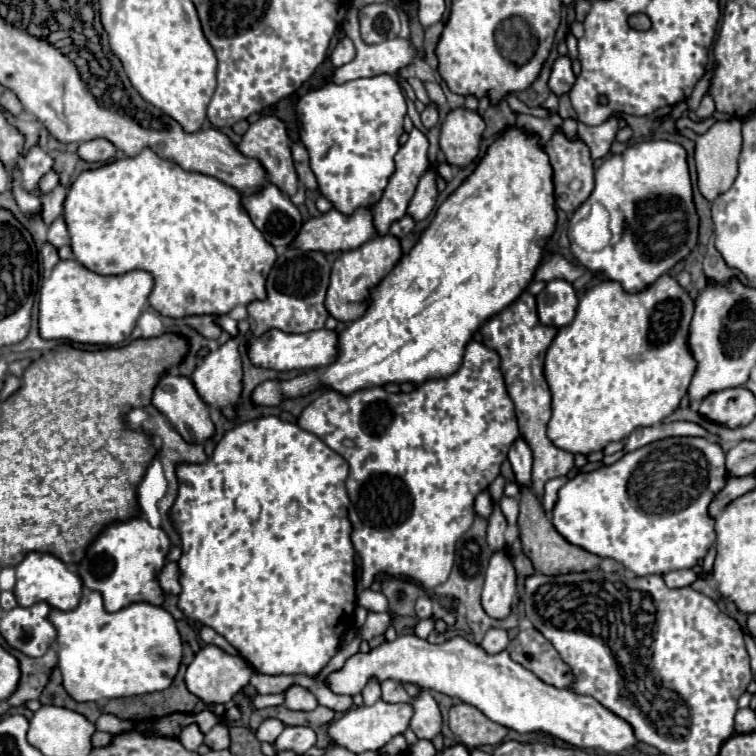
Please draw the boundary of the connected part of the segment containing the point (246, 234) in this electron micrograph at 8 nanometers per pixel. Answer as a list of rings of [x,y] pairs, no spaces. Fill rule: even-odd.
[[[150,148],[138,156],[114,160],[96,170],[82,172],[64,202],[64,220],[70,232],[74,258],[98,274],[126,274],[146,270],[154,276],[150,306],[162,316],[184,318],[192,314],[220,316],[238,304],[266,298],[266,276],[274,266],[276,252],[264,240],[242,208],[242,194],[198,172],[186,172],[176,162],[162,160]]]

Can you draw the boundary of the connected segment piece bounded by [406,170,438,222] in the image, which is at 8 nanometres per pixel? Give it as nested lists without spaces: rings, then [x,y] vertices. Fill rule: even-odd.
[[[428,170],[418,186],[416,186],[416,192],[408,204],[408,210],[406,214],[414,220],[414,222],[420,222],[420,220],[426,220],[428,214],[434,210],[434,204],[436,204],[436,196],[438,196],[438,190],[436,190],[436,180],[434,180],[434,172]]]

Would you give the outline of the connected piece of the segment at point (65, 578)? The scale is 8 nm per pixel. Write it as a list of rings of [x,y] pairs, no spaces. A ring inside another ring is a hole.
[[[30,552],[16,566],[14,596],[16,596],[20,606],[32,606],[32,604],[42,600],[42,602],[48,602],[52,608],[58,608],[58,610],[74,610],[78,606],[80,594],[82,594],[82,580],[78,578],[78,574],[70,572],[66,568],[66,564],[52,554]]]

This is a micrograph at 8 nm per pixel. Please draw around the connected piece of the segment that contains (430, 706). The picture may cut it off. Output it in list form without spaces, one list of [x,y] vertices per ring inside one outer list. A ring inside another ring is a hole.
[[[418,688],[418,694],[412,696],[412,718],[410,718],[410,728],[418,738],[428,738],[432,740],[440,730],[442,730],[442,716],[438,710],[436,700],[432,698],[428,688]]]

